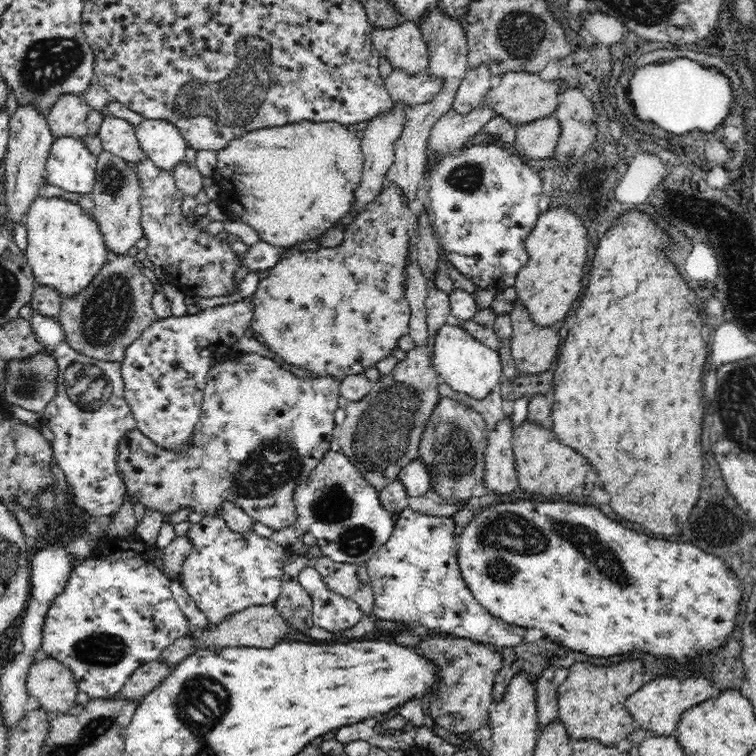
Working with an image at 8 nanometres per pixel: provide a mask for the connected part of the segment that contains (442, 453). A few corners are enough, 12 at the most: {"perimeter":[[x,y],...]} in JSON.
{"perimeter":[[445,397],[418,457],[443,502],[472,502],[486,421]]}

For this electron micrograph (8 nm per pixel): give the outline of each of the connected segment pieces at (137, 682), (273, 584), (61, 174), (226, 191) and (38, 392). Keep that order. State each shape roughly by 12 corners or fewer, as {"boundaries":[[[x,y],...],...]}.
{"boundaries":[[[160,658],[132,672],[113,698],[141,700],[168,676]],[[191,523],[178,581],[211,624],[280,596],[286,549]],[[54,138],[45,180],[92,194],[97,157],[83,139]],[[300,121],[217,151],[227,218],[286,249],[352,210],[351,127]],[[46,349],[4,370],[4,404],[42,413],[56,397]]]}

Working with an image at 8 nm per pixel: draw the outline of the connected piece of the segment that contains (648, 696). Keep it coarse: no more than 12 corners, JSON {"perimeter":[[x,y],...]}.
{"perimeter":[[660,675],[624,703],[636,727],[672,735],[689,708],[714,698],[712,680]]}

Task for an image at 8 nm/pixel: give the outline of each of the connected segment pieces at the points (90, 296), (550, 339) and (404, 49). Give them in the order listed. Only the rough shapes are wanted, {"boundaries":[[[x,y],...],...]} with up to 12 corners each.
{"boundaries":[[[111,257],[56,315],[72,350],[122,362],[159,320],[155,284]],[[517,300],[510,346],[517,374],[540,374],[558,356],[559,330],[538,328]],[[416,23],[375,28],[378,58],[394,71],[418,75],[428,45]]]}

